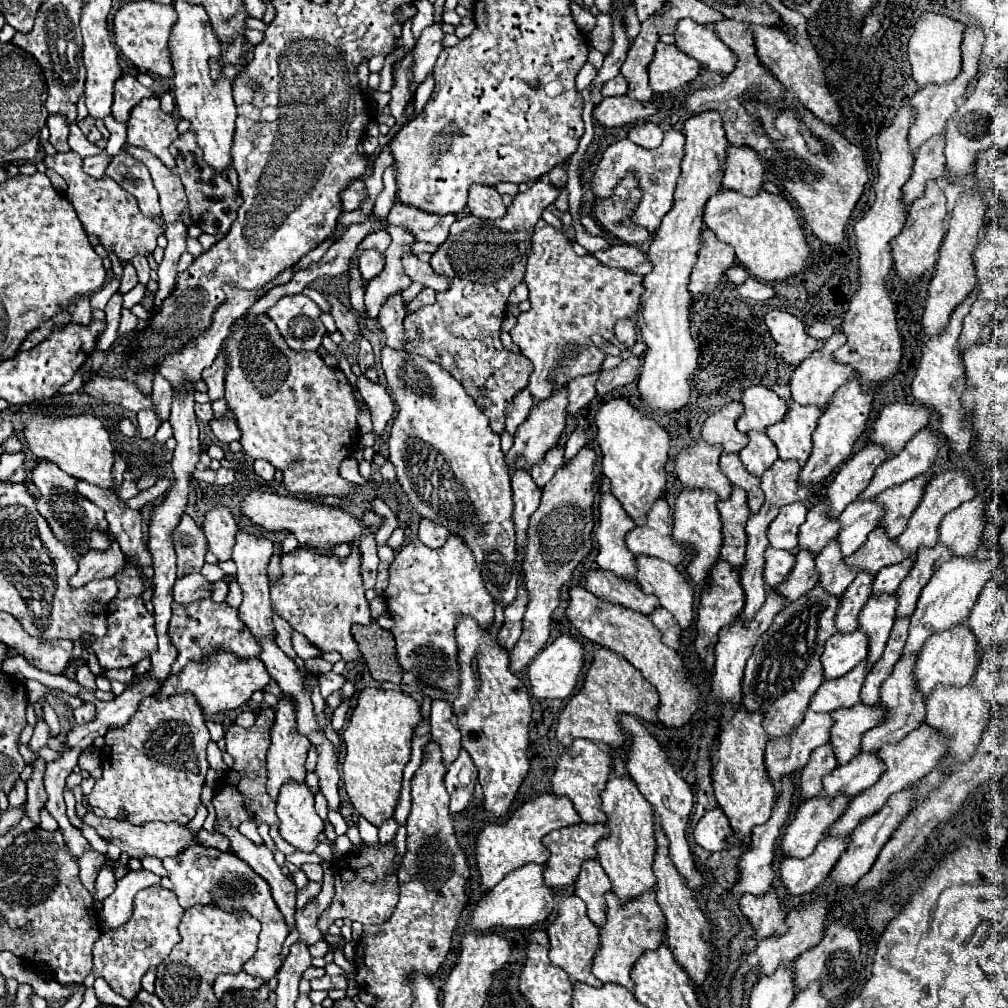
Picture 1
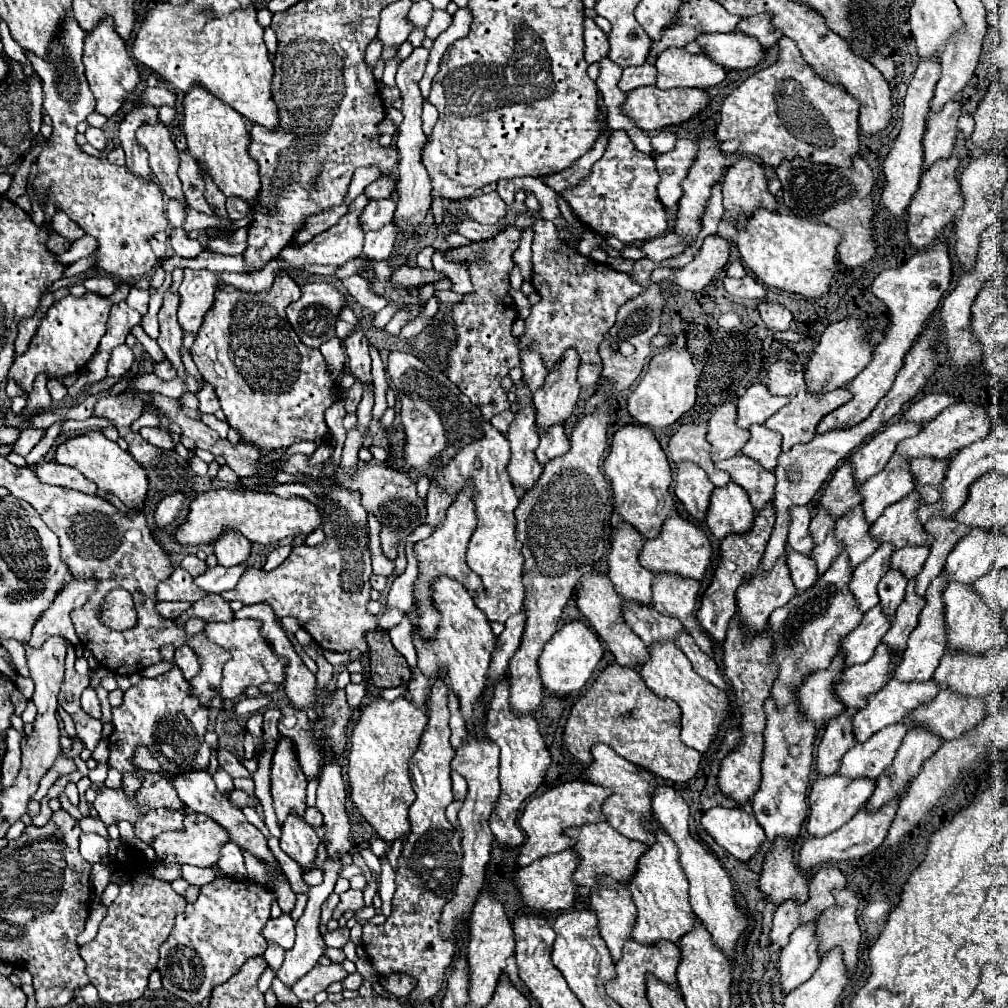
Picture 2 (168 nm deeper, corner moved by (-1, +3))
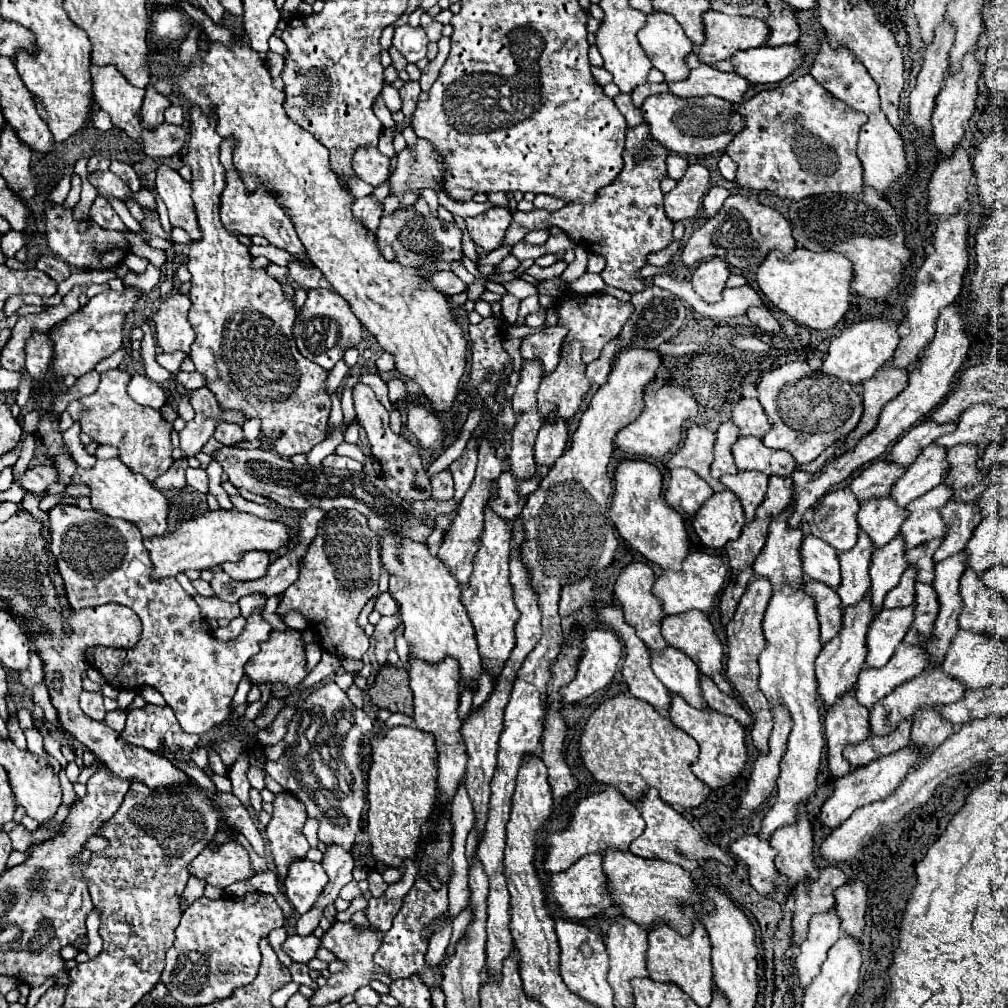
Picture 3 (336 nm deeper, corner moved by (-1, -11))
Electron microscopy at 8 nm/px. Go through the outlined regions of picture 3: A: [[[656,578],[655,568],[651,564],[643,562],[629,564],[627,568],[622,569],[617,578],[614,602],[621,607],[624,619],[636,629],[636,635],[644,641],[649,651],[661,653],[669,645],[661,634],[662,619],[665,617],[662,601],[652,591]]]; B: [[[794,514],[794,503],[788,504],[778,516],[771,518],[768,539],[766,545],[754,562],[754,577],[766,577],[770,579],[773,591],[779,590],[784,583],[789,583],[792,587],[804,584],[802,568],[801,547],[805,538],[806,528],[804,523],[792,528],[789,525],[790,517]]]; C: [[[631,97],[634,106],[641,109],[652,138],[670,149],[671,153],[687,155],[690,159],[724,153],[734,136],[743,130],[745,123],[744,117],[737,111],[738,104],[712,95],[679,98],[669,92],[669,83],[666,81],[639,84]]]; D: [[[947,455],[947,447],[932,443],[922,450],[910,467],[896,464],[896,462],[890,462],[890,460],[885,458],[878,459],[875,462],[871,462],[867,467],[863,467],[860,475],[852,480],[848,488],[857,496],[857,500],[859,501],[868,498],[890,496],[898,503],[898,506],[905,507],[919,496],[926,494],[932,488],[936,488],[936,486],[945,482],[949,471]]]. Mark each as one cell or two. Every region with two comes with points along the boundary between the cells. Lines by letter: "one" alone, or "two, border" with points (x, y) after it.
A: one
B: one
C: two, border (668, 91), (661, 91), (650, 95), (642, 103), (641, 108)
D: two, border (909, 467), (893, 483), (889, 495)

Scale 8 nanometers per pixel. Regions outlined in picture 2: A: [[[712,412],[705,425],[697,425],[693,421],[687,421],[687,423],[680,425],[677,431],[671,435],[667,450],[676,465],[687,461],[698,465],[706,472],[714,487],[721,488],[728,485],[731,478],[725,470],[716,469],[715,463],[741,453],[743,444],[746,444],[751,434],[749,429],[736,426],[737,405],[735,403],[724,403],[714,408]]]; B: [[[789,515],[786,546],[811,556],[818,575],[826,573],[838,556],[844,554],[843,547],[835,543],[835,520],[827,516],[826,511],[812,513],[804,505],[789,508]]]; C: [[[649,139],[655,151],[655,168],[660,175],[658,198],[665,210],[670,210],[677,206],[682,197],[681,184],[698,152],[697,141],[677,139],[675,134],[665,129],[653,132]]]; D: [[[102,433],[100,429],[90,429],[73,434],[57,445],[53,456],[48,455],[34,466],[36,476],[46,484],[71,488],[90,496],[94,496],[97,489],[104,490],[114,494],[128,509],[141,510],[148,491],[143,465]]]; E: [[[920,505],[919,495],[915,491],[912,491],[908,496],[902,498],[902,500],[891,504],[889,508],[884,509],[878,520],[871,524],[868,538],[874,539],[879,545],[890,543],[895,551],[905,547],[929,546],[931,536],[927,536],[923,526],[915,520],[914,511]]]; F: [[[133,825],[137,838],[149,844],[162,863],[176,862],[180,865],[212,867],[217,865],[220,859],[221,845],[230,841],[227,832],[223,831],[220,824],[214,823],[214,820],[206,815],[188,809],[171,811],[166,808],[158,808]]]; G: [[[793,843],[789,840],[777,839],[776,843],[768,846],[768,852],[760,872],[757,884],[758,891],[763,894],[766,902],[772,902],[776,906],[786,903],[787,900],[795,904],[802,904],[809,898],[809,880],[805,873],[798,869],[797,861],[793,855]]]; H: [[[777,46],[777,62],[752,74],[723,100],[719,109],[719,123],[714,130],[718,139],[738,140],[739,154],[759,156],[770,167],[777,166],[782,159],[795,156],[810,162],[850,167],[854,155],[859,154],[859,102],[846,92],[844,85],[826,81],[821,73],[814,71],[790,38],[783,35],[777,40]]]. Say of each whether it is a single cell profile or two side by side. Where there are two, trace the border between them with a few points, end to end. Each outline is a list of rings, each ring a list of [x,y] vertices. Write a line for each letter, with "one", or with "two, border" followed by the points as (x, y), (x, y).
A: two, border (706, 424), (705, 437), (710, 445), (710, 456), (715, 462)
B: two, border (813, 513), (808, 525), (808, 535), (812, 541), (809, 554)
C: two, border (676, 138), (672, 149), (662, 152), (655, 151)
D: two, border (53, 455), (59, 463), (67, 464), (77, 469), (97, 488)
E: one
F: two, border (188, 810), (183, 817), (181, 828), (165, 829), (149, 843)
G: one
H: one

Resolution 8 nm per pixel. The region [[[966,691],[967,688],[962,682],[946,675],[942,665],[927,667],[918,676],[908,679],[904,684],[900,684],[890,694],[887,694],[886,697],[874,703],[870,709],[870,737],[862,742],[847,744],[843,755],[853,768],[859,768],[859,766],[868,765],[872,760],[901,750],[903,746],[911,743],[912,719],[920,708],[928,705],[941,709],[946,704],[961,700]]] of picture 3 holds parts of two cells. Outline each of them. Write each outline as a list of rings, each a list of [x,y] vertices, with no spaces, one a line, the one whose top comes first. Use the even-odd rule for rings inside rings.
[[[942,665],[927,667],[915,678],[908,679],[904,684],[900,684],[895,690],[892,690],[886,697],[881,698],[874,703],[870,709],[870,727],[871,735],[883,736],[890,731],[895,730],[895,726],[903,720],[911,720],[914,714],[922,707],[932,706],[941,709],[942,706],[953,702],[958,702],[965,696],[967,688],[962,682],[946,675]]]
[[[912,719],[903,720],[895,726],[895,730],[883,736],[870,735],[866,740],[851,743],[845,746],[843,755],[853,768],[868,765],[872,760],[882,758],[901,750],[903,746],[911,743]]]

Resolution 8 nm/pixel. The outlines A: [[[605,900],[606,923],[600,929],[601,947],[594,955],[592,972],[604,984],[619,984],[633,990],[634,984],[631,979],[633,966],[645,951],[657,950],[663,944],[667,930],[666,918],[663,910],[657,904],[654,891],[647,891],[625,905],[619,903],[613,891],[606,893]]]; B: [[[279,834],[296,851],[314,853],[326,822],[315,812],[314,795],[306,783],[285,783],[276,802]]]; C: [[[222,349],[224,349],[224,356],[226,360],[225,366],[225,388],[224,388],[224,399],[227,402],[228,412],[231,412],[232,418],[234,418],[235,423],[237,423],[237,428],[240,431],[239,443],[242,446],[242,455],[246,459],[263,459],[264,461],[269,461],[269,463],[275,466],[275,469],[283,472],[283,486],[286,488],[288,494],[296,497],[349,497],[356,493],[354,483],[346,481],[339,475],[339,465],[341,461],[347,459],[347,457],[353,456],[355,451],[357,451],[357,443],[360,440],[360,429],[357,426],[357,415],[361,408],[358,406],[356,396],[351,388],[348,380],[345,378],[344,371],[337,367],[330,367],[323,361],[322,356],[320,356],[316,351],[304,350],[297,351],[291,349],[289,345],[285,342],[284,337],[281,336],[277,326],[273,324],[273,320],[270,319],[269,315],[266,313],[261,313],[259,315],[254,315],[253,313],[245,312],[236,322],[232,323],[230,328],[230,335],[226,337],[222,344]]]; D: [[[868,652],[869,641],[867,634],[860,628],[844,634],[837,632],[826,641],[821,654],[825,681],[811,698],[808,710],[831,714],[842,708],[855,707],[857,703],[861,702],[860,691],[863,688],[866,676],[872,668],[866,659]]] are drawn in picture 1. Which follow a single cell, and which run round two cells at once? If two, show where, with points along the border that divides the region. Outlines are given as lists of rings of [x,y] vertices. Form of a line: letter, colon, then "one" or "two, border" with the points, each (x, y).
A: one
B: one
C: one
D: two, border (865, 658), (844, 674), (825, 680)

